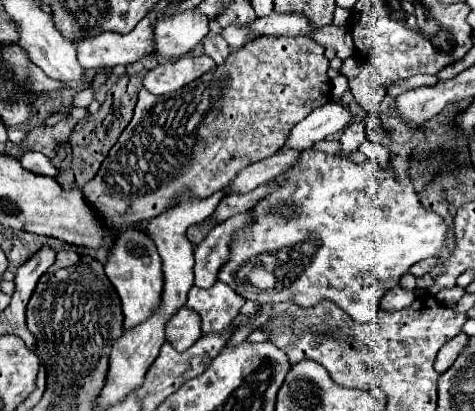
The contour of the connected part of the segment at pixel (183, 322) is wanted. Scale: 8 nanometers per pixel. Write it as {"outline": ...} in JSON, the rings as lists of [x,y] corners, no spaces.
{"outline":[[[181,307],[165,325],[165,341],[177,351],[189,349],[201,337],[201,319],[195,311]]]}

